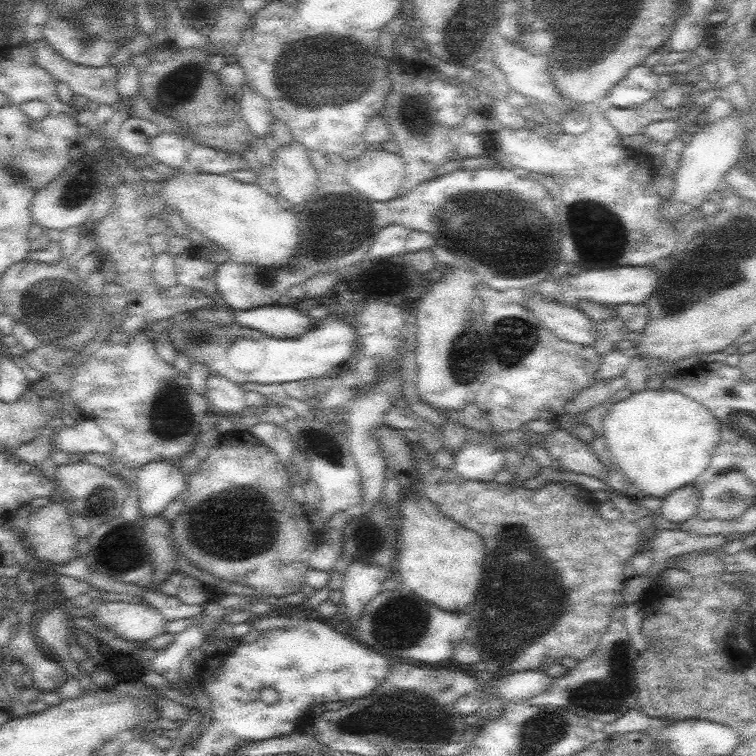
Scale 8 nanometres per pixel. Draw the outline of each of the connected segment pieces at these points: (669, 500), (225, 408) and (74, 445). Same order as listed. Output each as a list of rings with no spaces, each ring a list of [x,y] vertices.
[[[694,483],[674,490],[672,494],[663,498],[661,521],[684,522],[696,517],[701,501],[701,490]]]
[[[220,372],[209,375],[207,384],[206,398],[213,412],[240,413],[251,401],[251,396],[244,391],[244,386],[231,381]]]
[[[83,418],[75,425],[54,434],[55,448],[69,454],[94,452],[94,454],[113,455],[110,437],[96,421]]]

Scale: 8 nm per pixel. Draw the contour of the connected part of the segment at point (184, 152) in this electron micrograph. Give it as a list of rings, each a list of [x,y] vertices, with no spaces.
[[[173,132],[160,133],[151,146],[151,154],[158,163],[166,164],[176,169],[182,169],[188,162],[190,151],[184,144],[184,139]]]

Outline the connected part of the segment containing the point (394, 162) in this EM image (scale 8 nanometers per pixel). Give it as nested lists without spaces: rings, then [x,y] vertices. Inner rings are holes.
[[[362,150],[356,158],[350,158],[346,182],[358,195],[376,202],[388,202],[398,196],[405,179],[405,162],[400,153]]]

